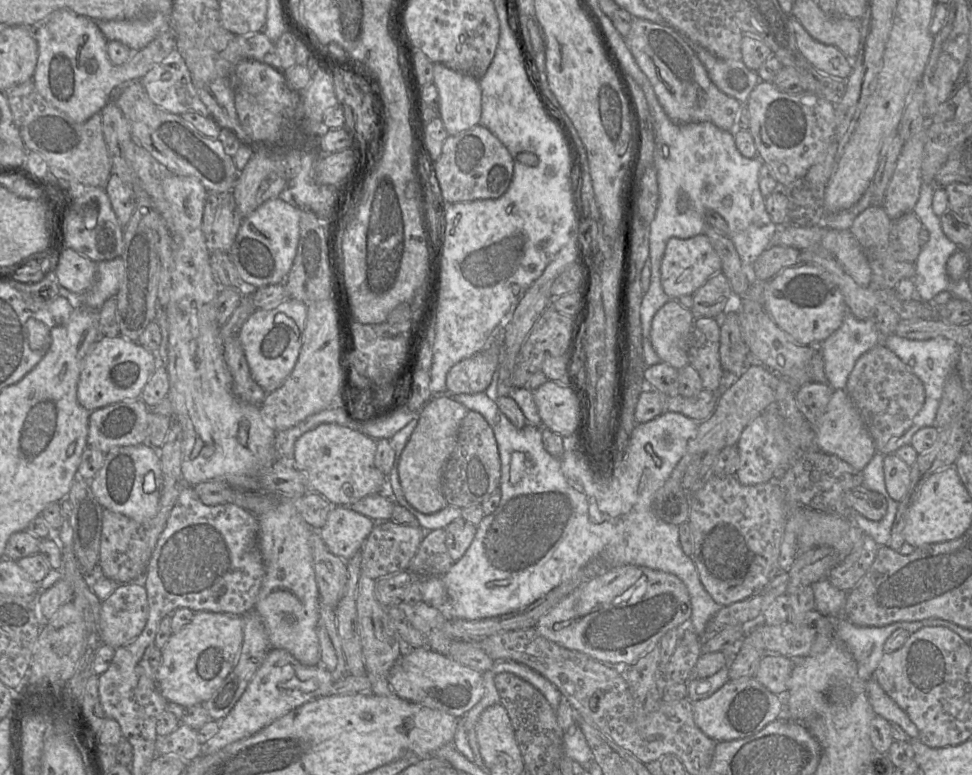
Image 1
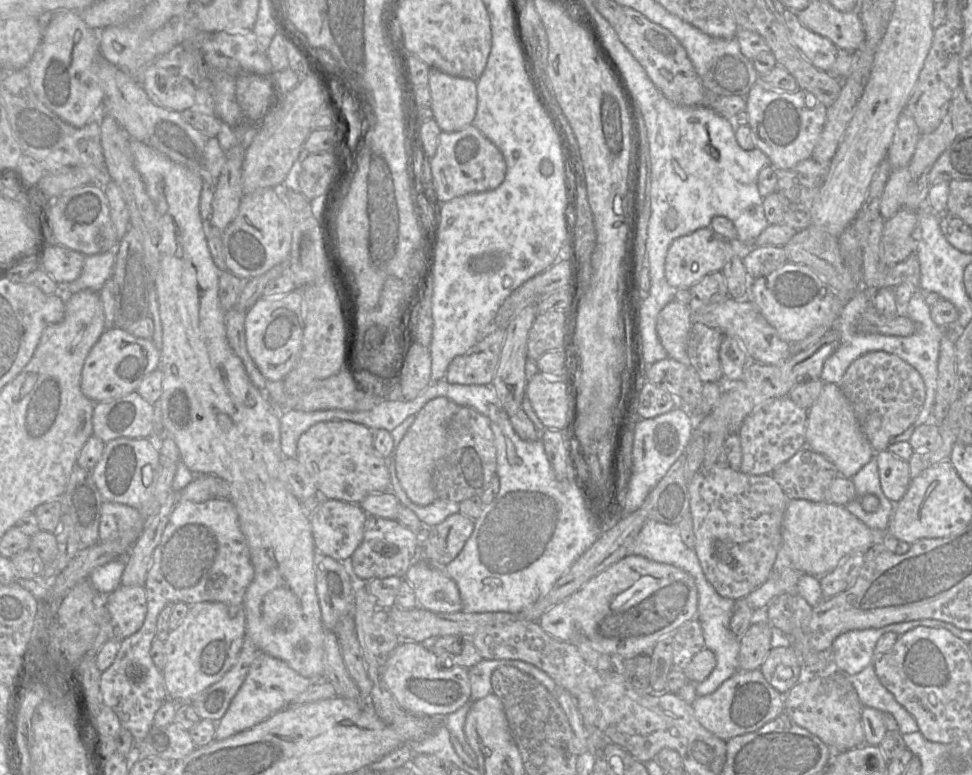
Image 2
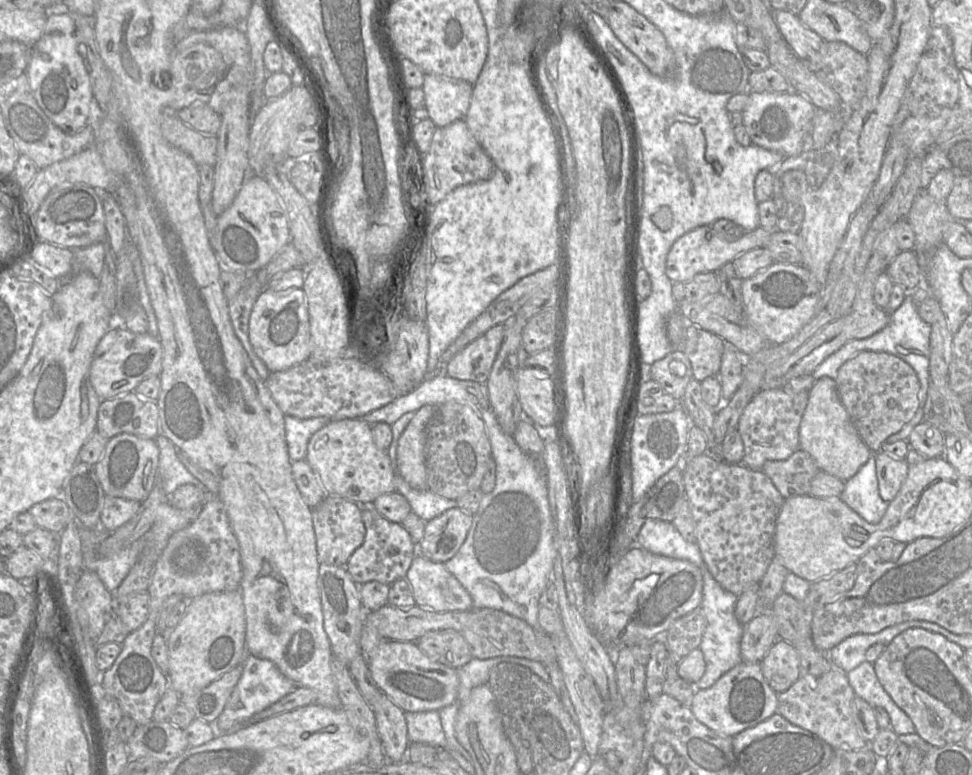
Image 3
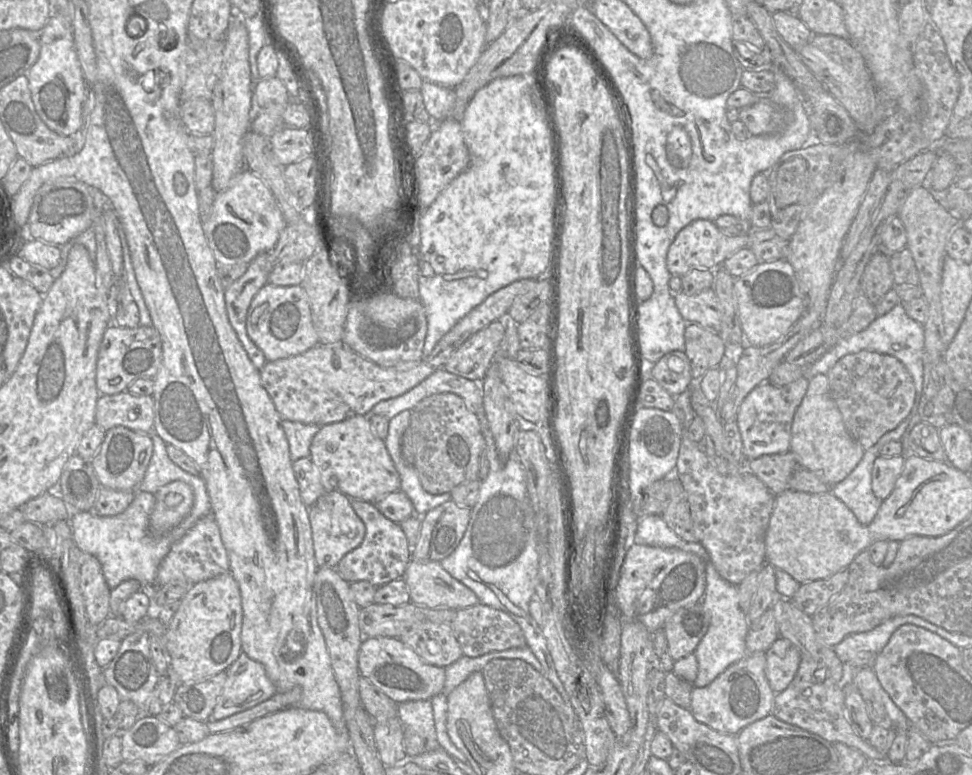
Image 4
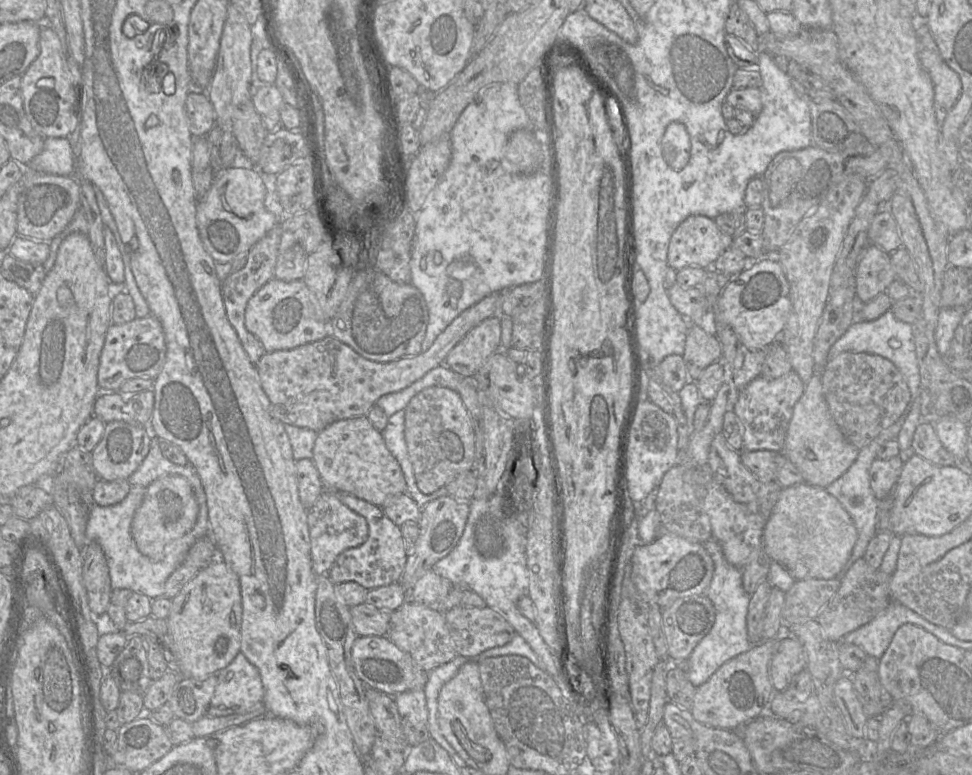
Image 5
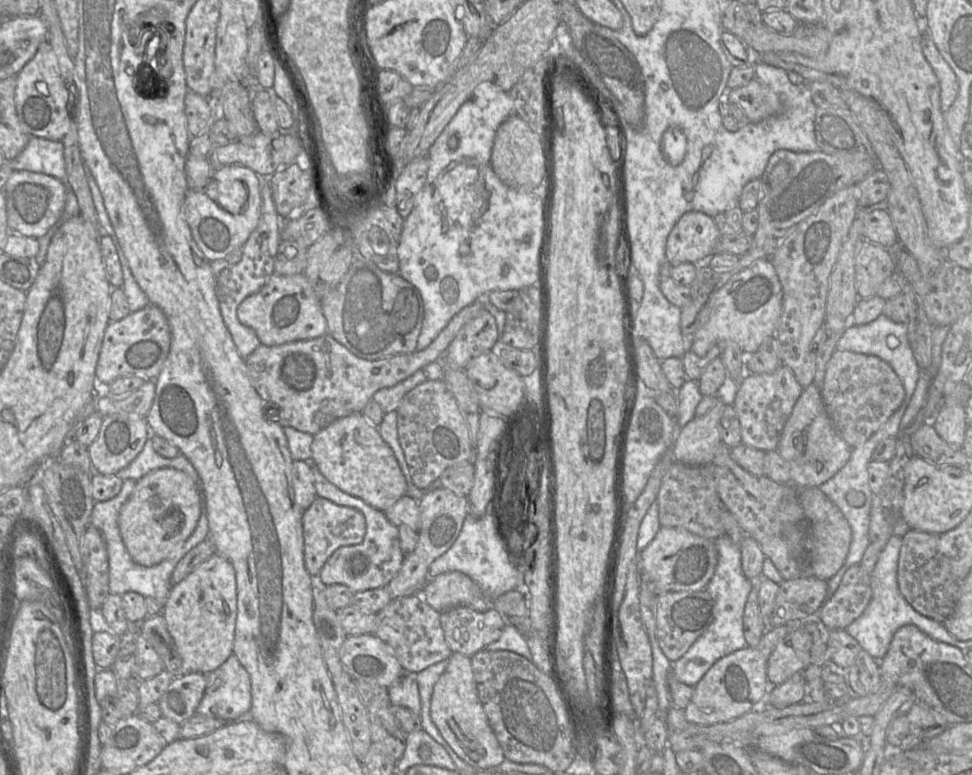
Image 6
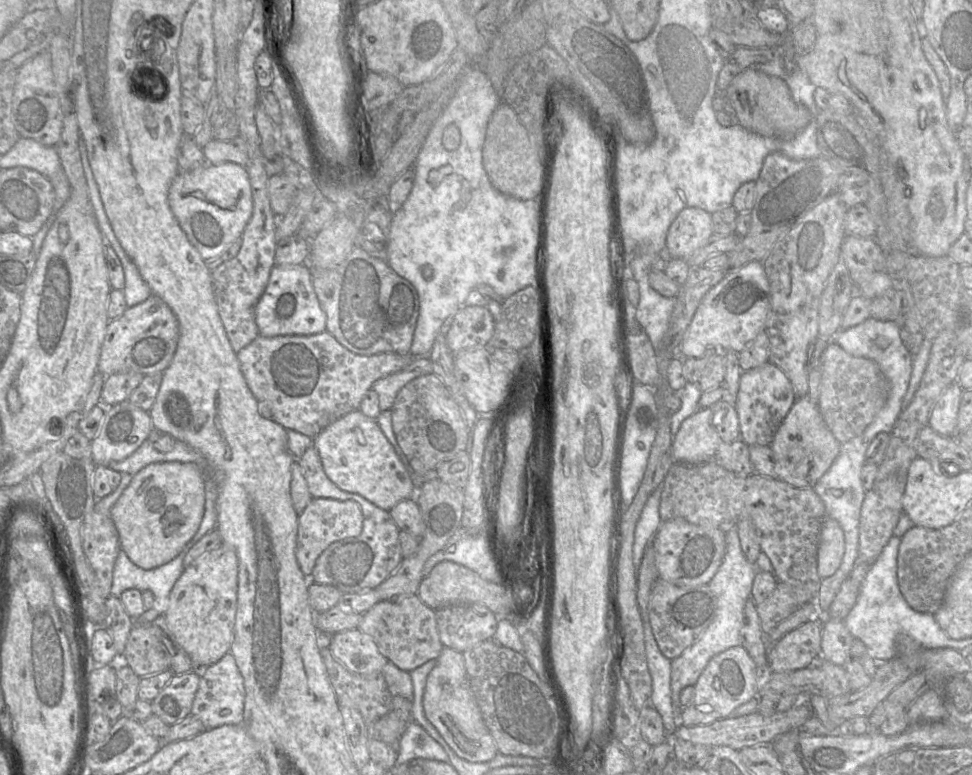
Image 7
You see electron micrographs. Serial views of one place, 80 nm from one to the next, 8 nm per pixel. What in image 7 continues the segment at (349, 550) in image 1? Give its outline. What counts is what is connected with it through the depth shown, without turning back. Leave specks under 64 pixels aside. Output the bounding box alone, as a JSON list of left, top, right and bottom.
[296,498,363,576]

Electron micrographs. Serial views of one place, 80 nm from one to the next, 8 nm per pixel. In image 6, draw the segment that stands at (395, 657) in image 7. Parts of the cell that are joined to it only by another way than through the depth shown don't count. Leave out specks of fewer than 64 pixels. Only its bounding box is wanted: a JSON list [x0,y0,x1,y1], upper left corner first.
[374,594,452,674]

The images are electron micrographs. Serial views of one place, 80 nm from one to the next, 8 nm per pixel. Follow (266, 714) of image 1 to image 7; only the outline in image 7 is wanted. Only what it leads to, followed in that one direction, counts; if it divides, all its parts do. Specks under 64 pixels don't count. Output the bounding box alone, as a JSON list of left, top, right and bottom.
[191,654,245,729]

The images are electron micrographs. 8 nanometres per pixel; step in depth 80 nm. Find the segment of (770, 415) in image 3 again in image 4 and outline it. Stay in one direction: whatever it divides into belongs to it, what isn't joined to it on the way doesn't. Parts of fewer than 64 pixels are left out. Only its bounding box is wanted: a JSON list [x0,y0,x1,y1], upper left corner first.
[735,377,807,460]

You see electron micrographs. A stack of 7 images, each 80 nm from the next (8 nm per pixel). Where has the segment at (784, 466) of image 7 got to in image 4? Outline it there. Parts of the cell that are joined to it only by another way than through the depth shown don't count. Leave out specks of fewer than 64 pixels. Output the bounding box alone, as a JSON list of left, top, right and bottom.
[790,374,865,487]

